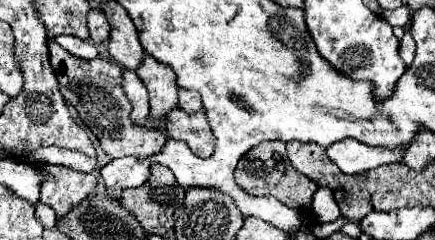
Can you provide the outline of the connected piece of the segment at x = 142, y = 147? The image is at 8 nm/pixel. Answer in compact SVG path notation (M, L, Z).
M47 38L47 48L49 48L49 62L59 78L63 98L75 106L79 118L97 136L103 152L109 158L135 156L135 158L147 160L163 150L167 138L159 128L137 126L129 118L131 104L119 86L121 84L121 66L119 64L115 64L111 60L111 82L109 82L109 72L105 68L107 62L101 62L101 60L87 62L87 60L75 58L73 54L67 54L67 50L63 50L53 38Z

